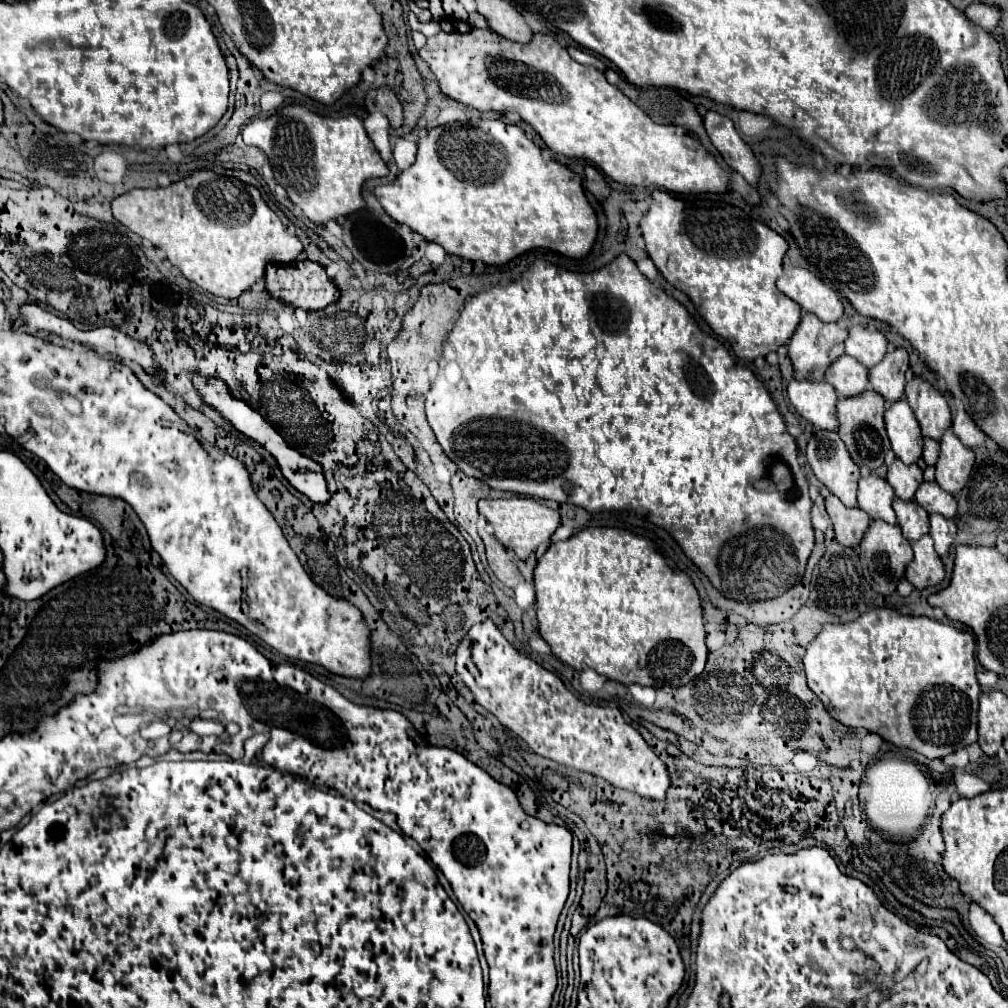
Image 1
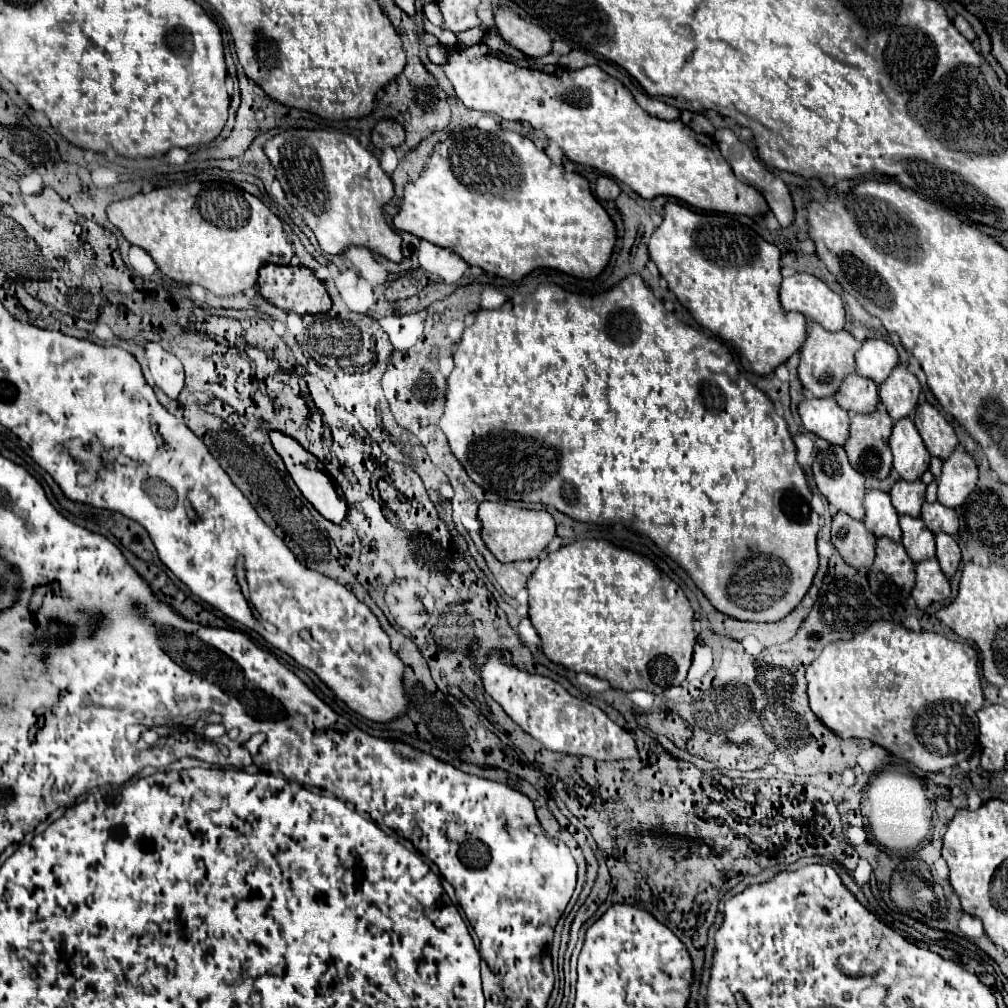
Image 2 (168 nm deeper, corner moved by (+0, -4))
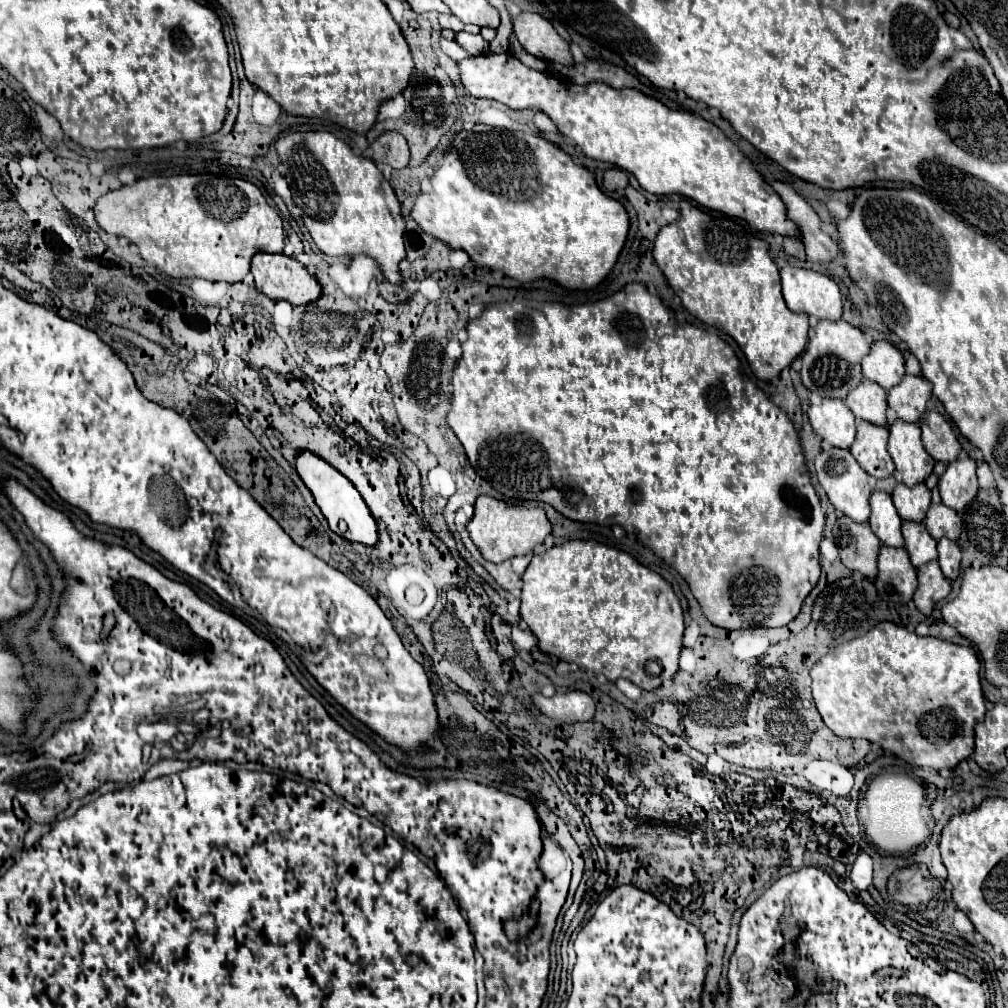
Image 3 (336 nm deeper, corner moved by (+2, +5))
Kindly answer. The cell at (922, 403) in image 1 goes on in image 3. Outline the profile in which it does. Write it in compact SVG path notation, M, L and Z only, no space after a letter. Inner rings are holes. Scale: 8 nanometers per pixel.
M928 410L924 414L920 422L920 430L922 430L924 448L936 462L944 462L944 464L954 462L962 452L962 444L958 442L952 426L936 410Z

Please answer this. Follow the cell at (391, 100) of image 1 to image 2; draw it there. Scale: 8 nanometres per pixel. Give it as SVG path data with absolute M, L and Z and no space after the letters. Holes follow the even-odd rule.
M378 119L376 127L372 129L372 143L378 149L398 147L404 143L404 127L394 119Z

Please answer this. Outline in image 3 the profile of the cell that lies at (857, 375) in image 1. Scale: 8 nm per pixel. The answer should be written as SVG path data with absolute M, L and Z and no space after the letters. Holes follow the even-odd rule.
M864 380L862 386L850 390L846 398L846 406L854 412L858 420L866 420L876 426L888 426L886 392L870 380Z

